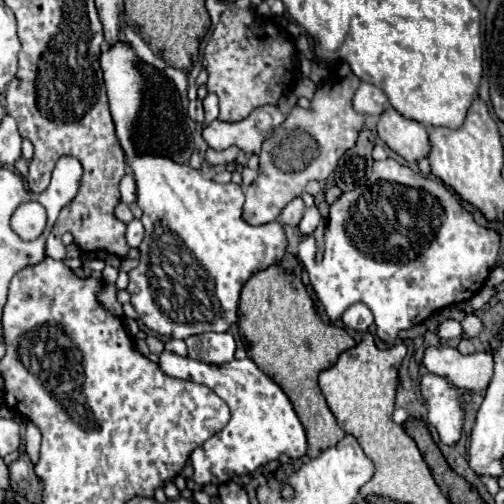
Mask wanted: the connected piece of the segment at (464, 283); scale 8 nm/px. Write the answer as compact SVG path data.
M386 159L374 161L374 171L364 187L342 193L330 205L322 261L314 261L316 241L312 235L298 243L298 257L308 271L314 293L324 305L330 321L340 319L352 303L362 301L374 313L374 323L378 327L376 335L382 341L392 343L402 329L410 329L438 309L468 301L476 295L496 263L498 245L498 233L480 227L472 215L460 207L456 195L444 187L444 183L422 177L396 159Z

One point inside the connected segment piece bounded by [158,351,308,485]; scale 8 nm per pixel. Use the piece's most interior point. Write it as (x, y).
(264, 425)

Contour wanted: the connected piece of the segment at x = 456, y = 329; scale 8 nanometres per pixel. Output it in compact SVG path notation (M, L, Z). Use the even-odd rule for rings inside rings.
M446 319L442 325L440 325L440 339L458 339L462 337L462 325L458 321L452 321L452 319Z

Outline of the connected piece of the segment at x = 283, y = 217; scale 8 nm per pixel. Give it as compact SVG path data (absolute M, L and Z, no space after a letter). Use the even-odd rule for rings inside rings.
M296 197L296 199L292 199L292 201L282 209L282 213L280 213L280 223L296 227L296 225L300 223L300 219L302 219L302 213L304 213L304 201L302 201L300 197Z

